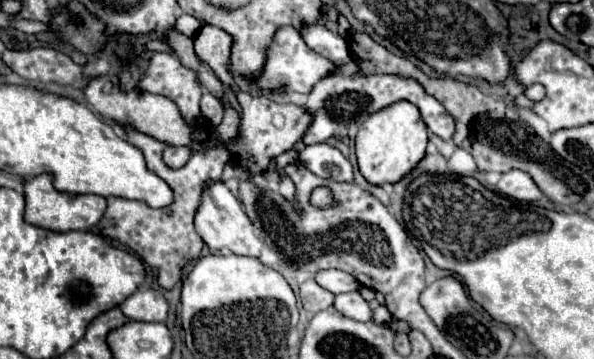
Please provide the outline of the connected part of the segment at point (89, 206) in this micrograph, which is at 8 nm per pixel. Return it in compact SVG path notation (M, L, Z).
M48 173L24 181L24 199L26 199L24 221L50 231L74 231L74 229L88 231L100 221L100 217L106 211L106 199L100 195L70 195L56 191L52 185L52 177Z

